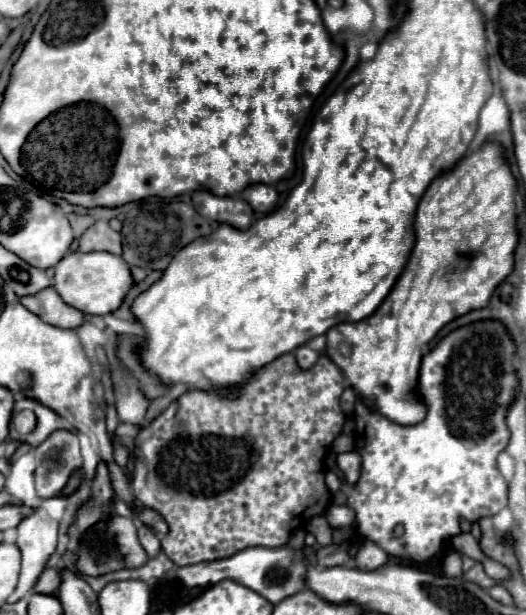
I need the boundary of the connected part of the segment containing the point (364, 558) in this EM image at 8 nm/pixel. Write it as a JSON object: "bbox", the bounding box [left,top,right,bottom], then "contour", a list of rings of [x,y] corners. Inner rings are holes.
{"bbox":[355,542,389,570],"contour":[[[363,542],[359,546],[359,554],[355,558],[355,564],[359,570],[377,570],[377,568],[385,566],[387,560],[389,560],[387,554],[379,546],[375,546],[373,542]]]}

